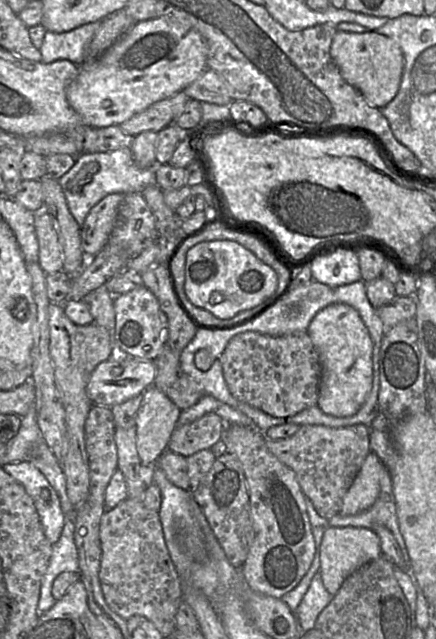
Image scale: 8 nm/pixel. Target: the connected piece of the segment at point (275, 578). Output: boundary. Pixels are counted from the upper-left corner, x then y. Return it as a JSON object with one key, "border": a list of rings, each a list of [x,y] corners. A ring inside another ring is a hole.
{"border":[[[229,424],[224,427],[220,440],[224,451],[236,455],[240,461],[249,495],[254,540],[240,571],[254,592],[281,598],[297,586],[315,554],[304,493],[295,472],[269,451],[264,433],[259,429]]]}

